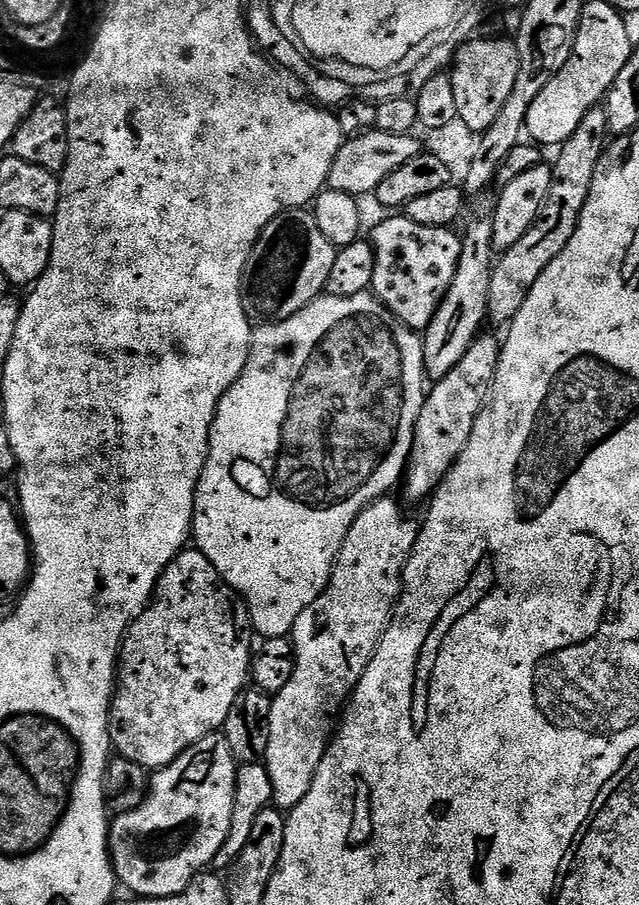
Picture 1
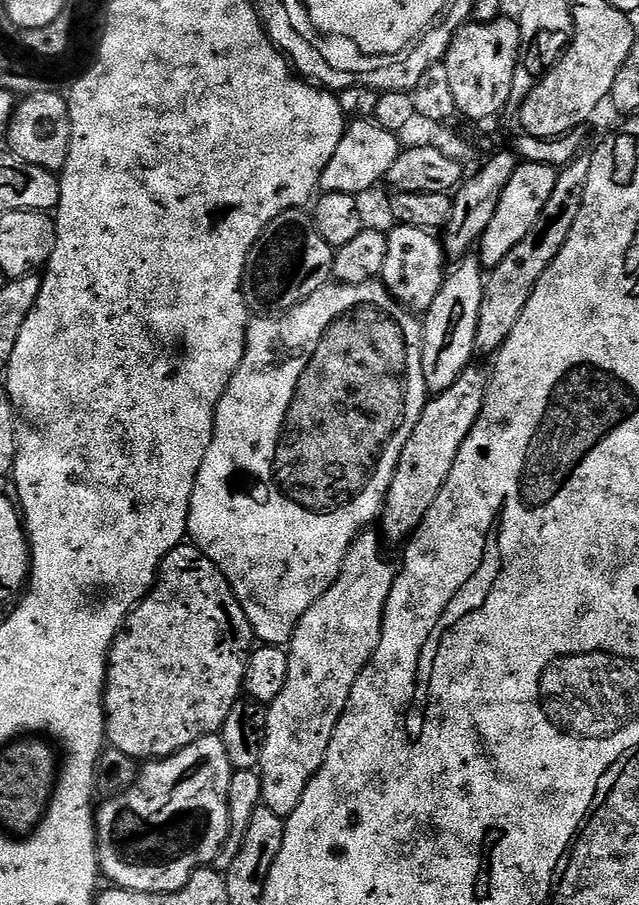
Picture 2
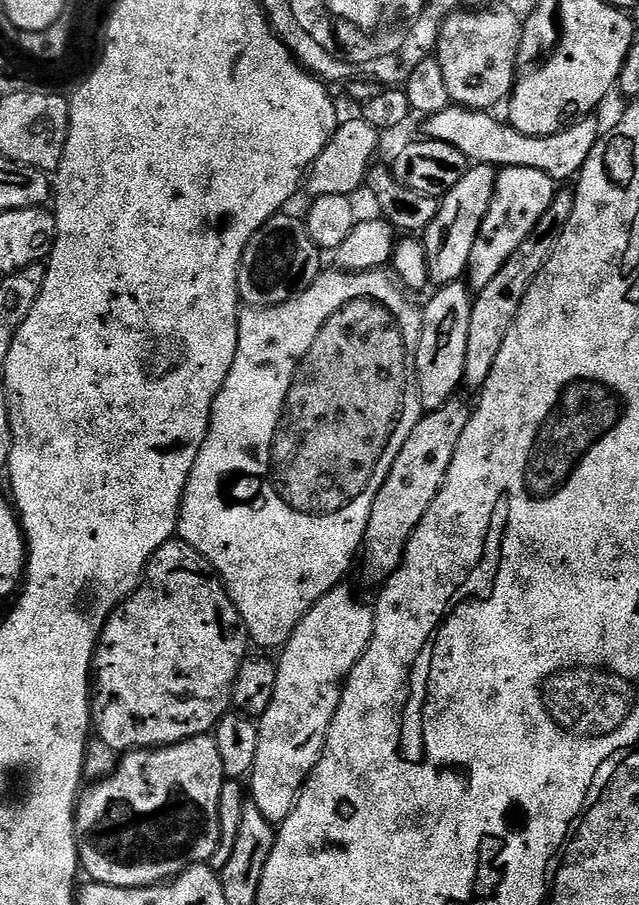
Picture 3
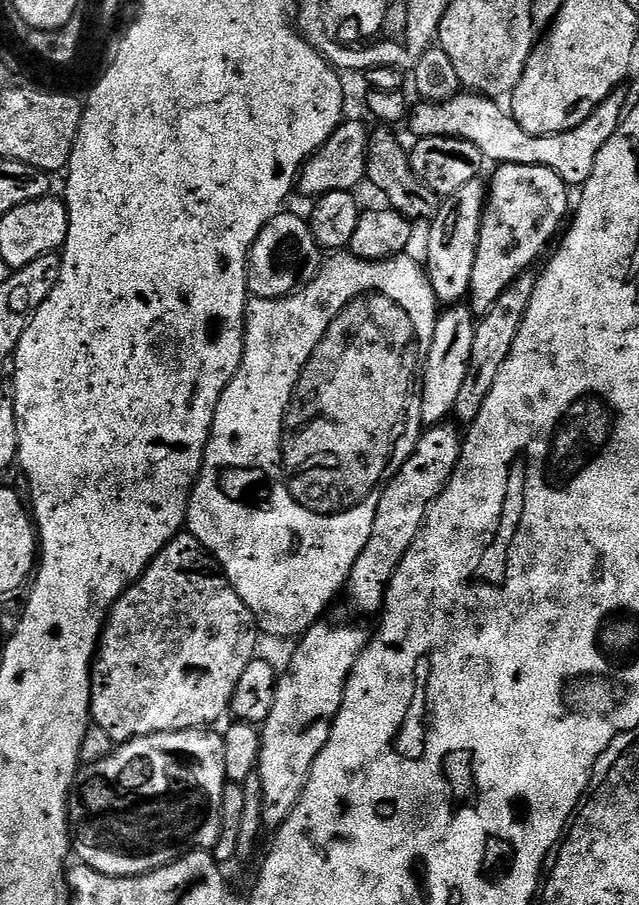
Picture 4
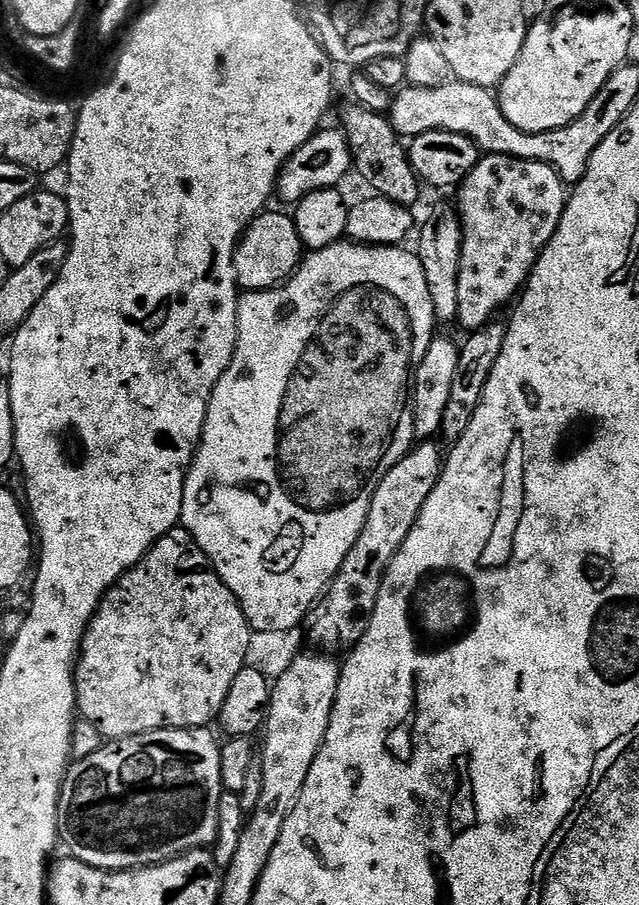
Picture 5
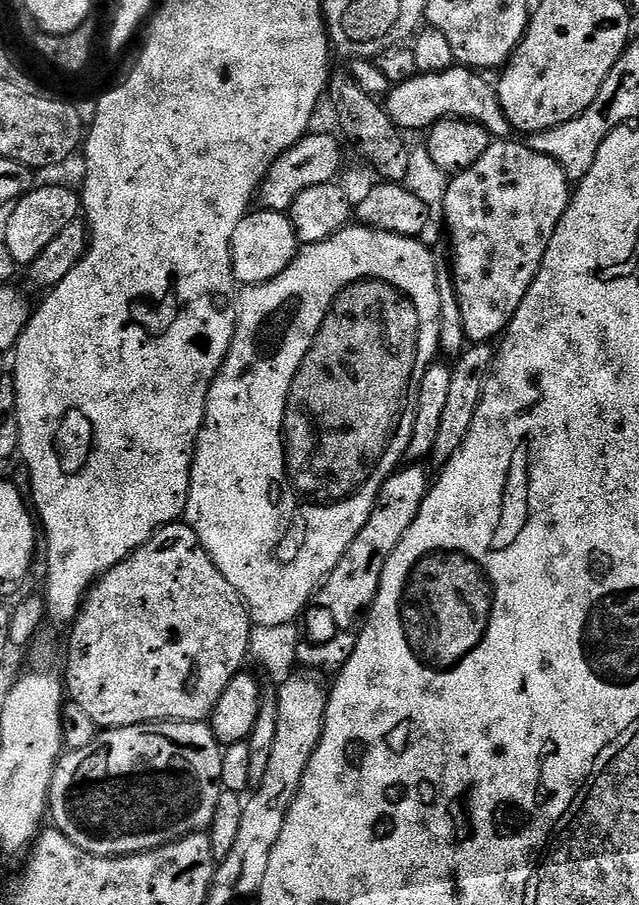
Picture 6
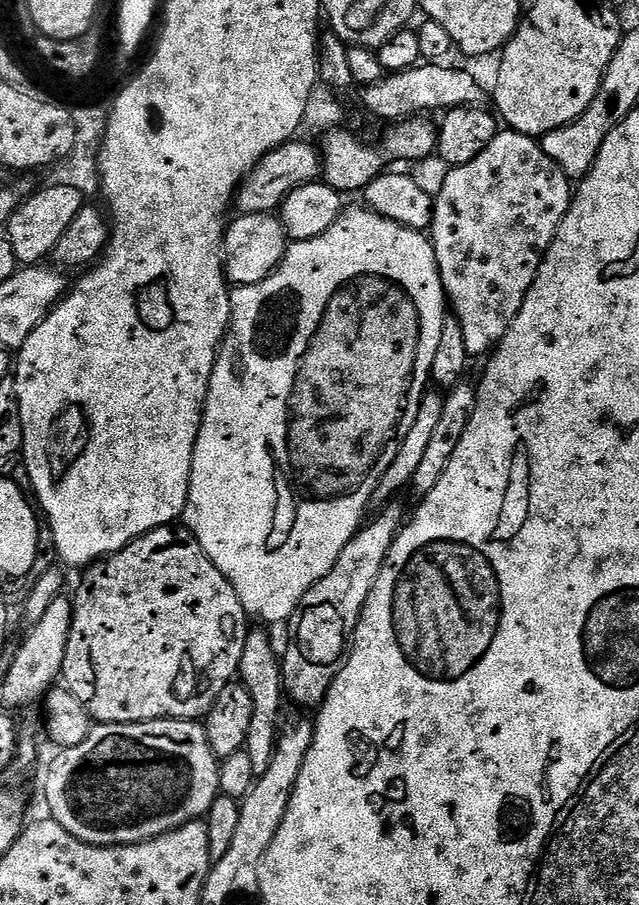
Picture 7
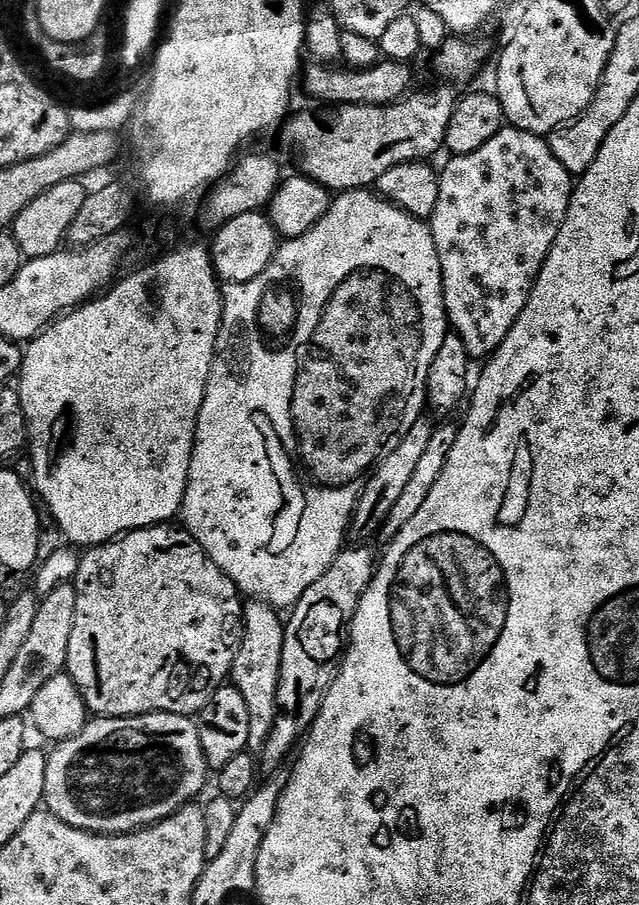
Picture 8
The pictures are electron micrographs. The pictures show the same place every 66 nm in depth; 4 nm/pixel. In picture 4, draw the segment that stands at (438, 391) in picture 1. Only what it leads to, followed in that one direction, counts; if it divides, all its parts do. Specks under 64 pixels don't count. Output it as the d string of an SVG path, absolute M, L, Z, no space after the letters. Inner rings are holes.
M448 422L425 427L424 433L417 438L416 445L409 450L408 456L399 457L400 465L398 460L391 469L386 483L379 489L378 499L375 501L376 517L372 523L372 533L362 554L358 554L358 562L354 562L348 575L346 597L348 596L348 604L354 611L368 616L371 612L376 614L383 609L384 595L389 582L394 578L406 550L420 533L420 527L428 517L432 503L448 485L452 470L460 458L462 436L455 430L457 431Z

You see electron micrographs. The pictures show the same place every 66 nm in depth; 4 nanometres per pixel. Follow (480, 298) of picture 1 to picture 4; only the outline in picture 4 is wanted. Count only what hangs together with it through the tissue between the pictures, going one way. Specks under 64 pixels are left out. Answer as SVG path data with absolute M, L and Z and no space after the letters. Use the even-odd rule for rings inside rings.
M456 302L445 307L436 317L436 325L422 356L422 375L418 380L418 420L421 420L421 425L443 423L455 409L474 338L474 315L471 311L473 309L467 303Z

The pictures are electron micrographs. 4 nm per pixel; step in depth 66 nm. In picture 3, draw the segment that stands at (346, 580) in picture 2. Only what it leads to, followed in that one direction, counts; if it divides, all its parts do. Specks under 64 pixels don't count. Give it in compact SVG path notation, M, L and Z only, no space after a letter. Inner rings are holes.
M341 582L329 590L298 622L294 634L283 645L278 656L274 702L258 720L258 758L250 773L250 798L277 826L294 810L308 776L324 755L344 682L370 646L376 629L373 605L363 604L355 590L346 585Z

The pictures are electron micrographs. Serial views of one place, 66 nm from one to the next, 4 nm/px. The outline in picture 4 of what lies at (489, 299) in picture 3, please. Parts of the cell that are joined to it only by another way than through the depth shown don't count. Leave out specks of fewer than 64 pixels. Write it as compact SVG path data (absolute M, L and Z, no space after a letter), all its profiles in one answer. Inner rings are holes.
M509 286L504 289L499 297L483 313L484 316L475 321L474 338L470 346L470 354L466 372L462 378L462 388L458 390L456 406L454 409L455 423L460 426L473 424L478 418L478 410L482 410L482 402L490 392L496 372L500 369L500 361L510 343L510 338L515 336L518 326L522 322L525 310L528 309L529 289Z

